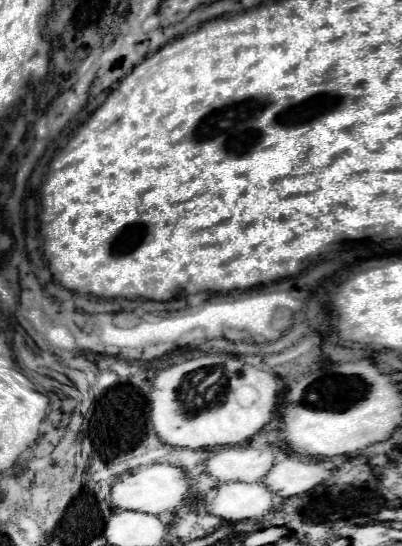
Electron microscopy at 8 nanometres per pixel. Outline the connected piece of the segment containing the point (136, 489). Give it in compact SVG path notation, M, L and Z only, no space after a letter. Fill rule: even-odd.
M170 463L148 465L148 467L138 467L118 477L116 485L112 487L112 507L154 513L154 515L176 513L184 505L184 501L190 497L190 493L192 493L192 487L184 469Z

